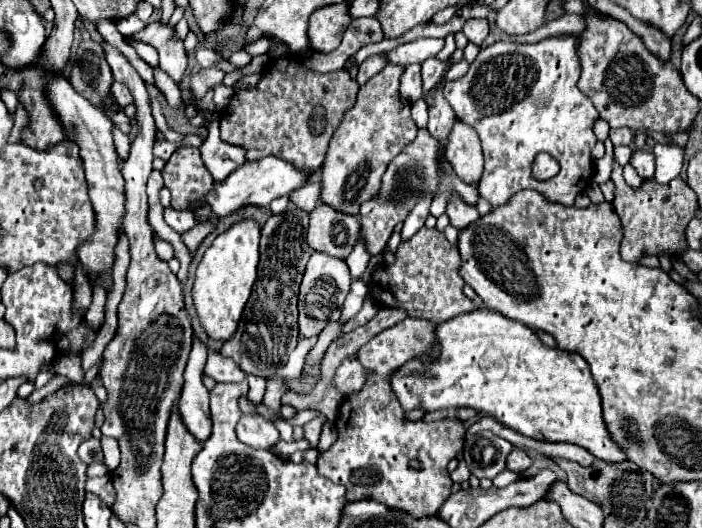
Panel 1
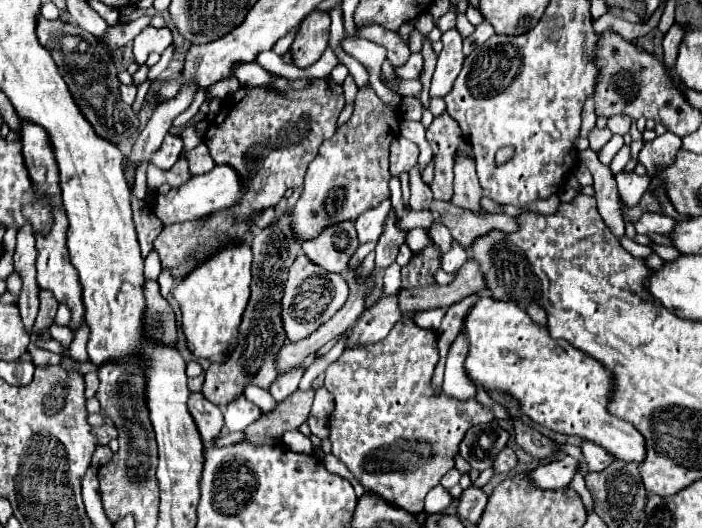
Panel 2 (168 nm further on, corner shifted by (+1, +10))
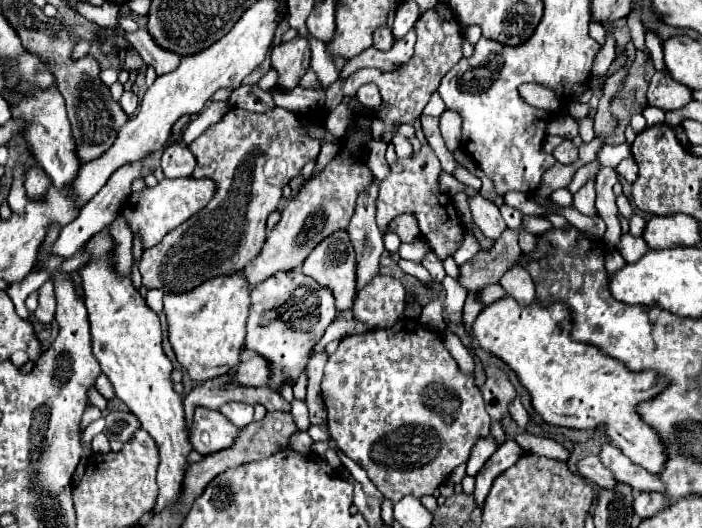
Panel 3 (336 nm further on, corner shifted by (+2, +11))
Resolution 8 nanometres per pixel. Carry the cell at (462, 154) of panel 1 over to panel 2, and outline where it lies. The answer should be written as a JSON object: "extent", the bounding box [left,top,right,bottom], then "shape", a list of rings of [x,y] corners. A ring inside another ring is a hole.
{"extent":[450,157,484,213],"shape":[[[456,157],[456,165],[454,165],[454,195],[450,199],[452,205],[468,209],[472,213],[482,213],[480,207],[480,199],[484,197],[478,177],[476,177],[476,169],[474,169],[474,161],[468,157]]]}

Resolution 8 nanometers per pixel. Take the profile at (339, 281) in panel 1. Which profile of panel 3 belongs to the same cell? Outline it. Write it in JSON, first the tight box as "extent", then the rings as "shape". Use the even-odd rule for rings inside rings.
{"extent":[245,268,337,390],"shape":[[[293,268],[291,272],[277,272],[275,276],[267,278],[263,284],[251,290],[245,348],[261,354],[271,362],[271,384],[269,384],[271,388],[277,390],[283,382],[299,378],[299,374],[307,368],[307,356],[311,348],[321,340],[327,326],[335,320],[335,314],[337,308],[335,308],[335,296],[331,296],[331,288],[321,288],[321,284],[315,284],[311,276],[303,276],[299,268]]]}

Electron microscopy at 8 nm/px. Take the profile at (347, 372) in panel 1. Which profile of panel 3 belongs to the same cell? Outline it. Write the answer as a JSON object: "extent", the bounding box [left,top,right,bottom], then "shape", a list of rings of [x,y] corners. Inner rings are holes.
{"extent":[353,274,407,330],"shape":[[[379,274],[357,294],[355,304],[353,304],[353,316],[357,320],[361,320],[367,326],[367,330],[385,330],[403,318],[405,304],[407,304],[407,300],[405,300],[403,284],[391,276]]]}

